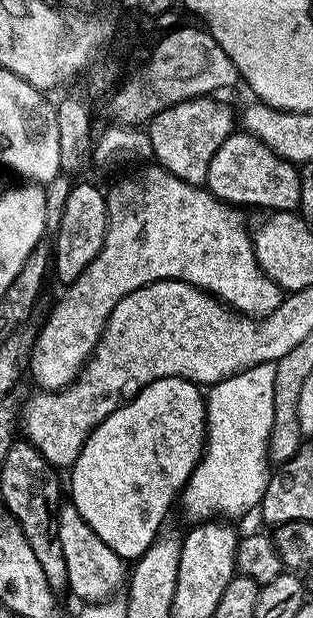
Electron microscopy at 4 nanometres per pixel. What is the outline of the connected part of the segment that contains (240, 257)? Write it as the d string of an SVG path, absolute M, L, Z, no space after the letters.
M154 167L155 169L143 169L140 173L135 173L132 177L127 177L124 181L116 183L107 193L107 210L109 211L109 227L107 228L107 238L105 239L105 247L101 251L101 255L97 255L97 259L89 267L89 271L85 271L85 275L81 275L81 279L77 279L64 293L66 293L53 313L50 315L45 327L41 331L41 335L33 343L31 352L31 364L29 373L31 373L39 385L39 389L44 392L63 392L68 386L74 384L76 378L82 372L84 366L90 361L91 354L95 352L96 347L103 340L104 329L107 326L108 319L113 311L120 305L122 299L125 299L133 291L143 289L147 285L152 285L158 281L183 281L187 285L192 285L198 289L202 289L204 293L210 293L212 297L218 297L224 305L235 310L236 313L242 313L245 317L252 319L262 319L269 316L273 311L277 311L283 306L285 293L279 288L279 285L273 279L266 276L262 267L258 263L258 257L255 254L255 242L253 240L252 230L247 230L247 221L242 217L238 208L227 205L223 201L219 201L212 193L207 192L206 188L195 188L181 179L174 177L162 167Z

